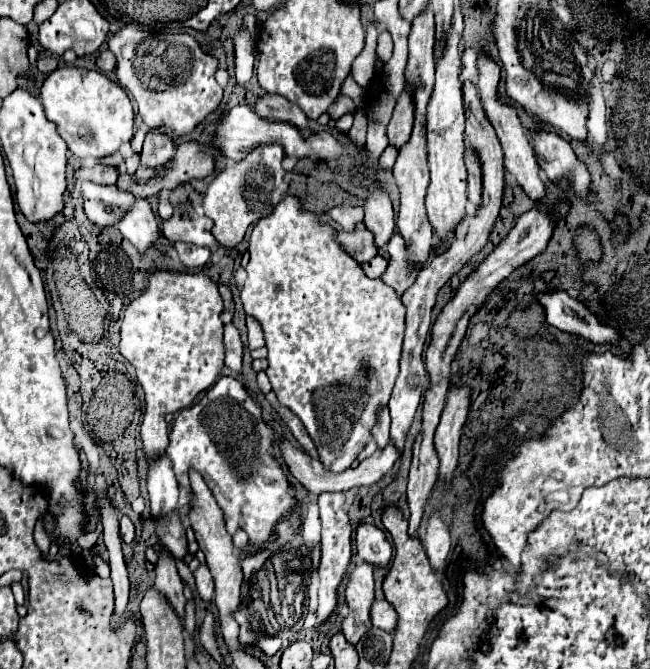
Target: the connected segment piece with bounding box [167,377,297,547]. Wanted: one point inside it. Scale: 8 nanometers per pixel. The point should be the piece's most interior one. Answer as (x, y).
(224, 436)

